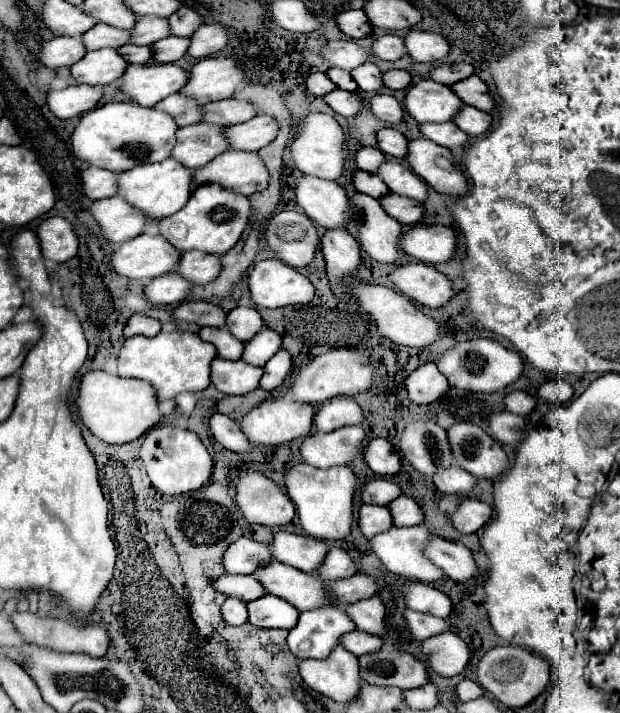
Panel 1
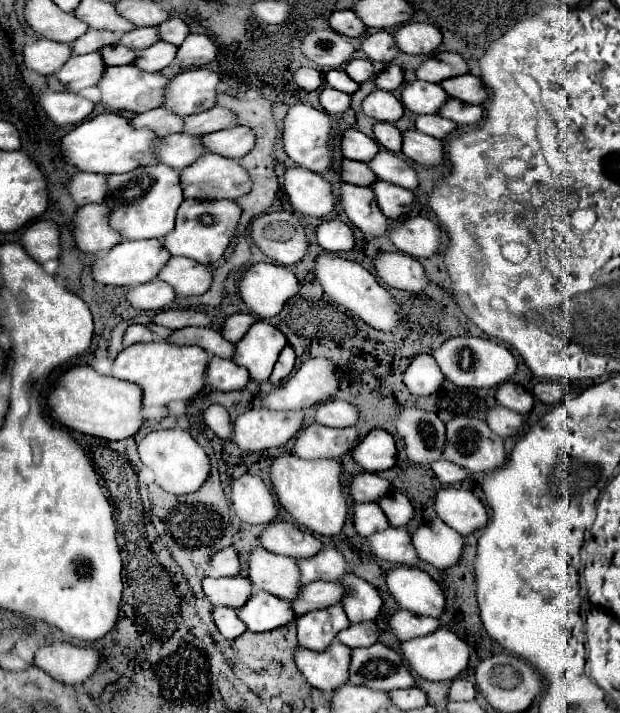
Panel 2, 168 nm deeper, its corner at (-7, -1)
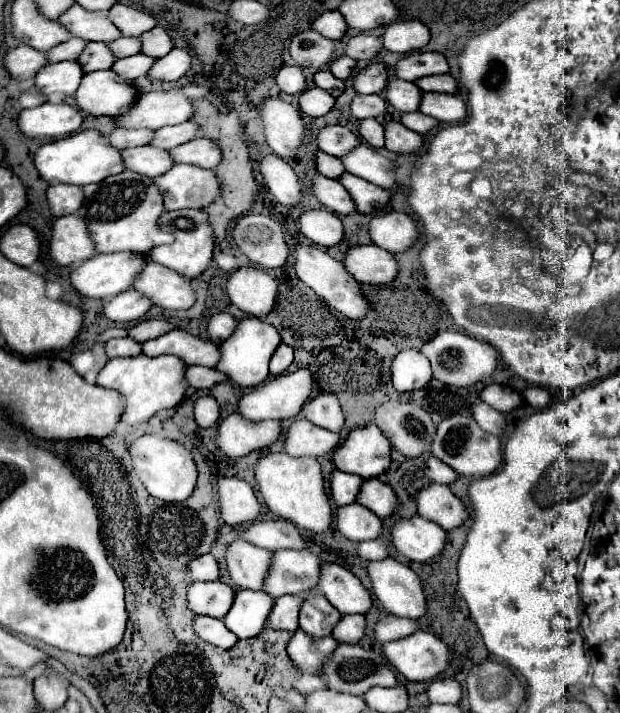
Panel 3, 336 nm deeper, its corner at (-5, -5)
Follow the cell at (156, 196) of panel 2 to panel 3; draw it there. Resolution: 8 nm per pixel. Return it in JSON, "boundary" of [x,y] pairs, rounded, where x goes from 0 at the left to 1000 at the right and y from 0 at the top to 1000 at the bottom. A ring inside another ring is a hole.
{"boundary":[[[200,238],[187,247],[174,247],[165,255],[135,261],[135,289],[129,300],[142,311],[148,337],[158,353],[216,353],[239,356],[255,342],[274,342],[281,331],[255,320],[258,303],[268,297],[265,275],[255,269],[248,250],[223,247],[223,241]]]}

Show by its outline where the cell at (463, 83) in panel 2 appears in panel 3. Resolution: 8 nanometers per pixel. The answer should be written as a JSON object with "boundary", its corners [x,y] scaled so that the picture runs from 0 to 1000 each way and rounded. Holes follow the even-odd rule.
{"boundary":[[[710,104],[710,107],[687,107],[681,112],[671,112],[671,121],[684,129],[713,129],[713,132],[739,132],[739,115],[729,104]]]}

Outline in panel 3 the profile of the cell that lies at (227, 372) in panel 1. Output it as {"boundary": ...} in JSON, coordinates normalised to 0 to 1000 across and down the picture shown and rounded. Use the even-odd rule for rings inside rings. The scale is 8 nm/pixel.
{"boundary":[[[306,513],[300,519],[300,533],[316,547],[339,547],[348,539],[368,536],[371,530],[361,522],[352,522],[348,516],[326,516],[326,513]]]}

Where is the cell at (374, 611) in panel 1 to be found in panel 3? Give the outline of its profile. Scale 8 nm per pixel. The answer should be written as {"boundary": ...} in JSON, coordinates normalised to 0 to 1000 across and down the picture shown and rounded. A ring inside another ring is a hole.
{"boundary":[[[523,791],[513,825],[548,861],[590,861],[600,850],[597,830],[558,797]]]}

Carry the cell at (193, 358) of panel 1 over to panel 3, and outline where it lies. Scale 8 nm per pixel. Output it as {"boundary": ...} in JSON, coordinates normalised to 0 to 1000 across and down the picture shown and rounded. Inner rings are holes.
{"boundary":[[[216,499],[216,502],[181,502],[161,519],[158,541],[184,544],[203,558],[203,575],[197,581],[197,592],[226,595],[242,589],[261,572],[284,572],[300,553],[300,513],[284,499]]]}

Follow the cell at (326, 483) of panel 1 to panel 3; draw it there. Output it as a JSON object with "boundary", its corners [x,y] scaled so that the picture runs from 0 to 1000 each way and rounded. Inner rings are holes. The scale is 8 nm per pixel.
{"boundary":[[[461,634],[452,637],[426,637],[413,656],[416,687],[429,704],[429,710],[452,727],[474,732],[481,741],[500,746],[526,746],[539,729],[535,707],[523,684],[519,654],[510,642],[468,642]]]}

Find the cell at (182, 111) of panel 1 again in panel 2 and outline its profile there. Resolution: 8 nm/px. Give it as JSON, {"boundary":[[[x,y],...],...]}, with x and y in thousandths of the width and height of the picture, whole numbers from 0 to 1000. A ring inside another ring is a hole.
{"boundary":[[[248,151],[248,154],[239,154],[239,157],[219,160],[213,165],[213,177],[216,180],[239,180],[239,182],[252,185],[255,191],[271,191],[271,188],[290,185],[294,165],[277,163],[274,157],[265,157],[265,151]]]}

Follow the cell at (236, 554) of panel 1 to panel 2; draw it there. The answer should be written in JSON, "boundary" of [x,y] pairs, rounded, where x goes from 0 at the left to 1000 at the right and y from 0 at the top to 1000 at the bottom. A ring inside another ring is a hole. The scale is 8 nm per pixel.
{"boundary":[[[374,766],[348,774],[339,783],[339,808],[381,808],[387,802],[387,785]]]}

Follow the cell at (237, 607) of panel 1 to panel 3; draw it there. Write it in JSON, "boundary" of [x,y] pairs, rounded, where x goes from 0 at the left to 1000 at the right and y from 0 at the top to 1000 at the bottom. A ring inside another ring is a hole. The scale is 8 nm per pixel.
{"boundary":[[[316,864],[316,870],[313,870],[313,884],[316,884],[316,889],[319,889],[326,898],[332,898],[332,900],[352,906],[352,909],[361,909],[361,912],[374,909],[374,906],[381,903],[381,898],[384,898],[384,895],[358,875],[358,870],[339,867],[339,864]]]}

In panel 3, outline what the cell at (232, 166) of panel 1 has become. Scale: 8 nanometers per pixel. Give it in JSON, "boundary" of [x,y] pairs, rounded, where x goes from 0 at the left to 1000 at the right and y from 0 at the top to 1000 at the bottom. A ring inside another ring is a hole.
{"boundary":[[[281,230],[274,241],[252,250],[252,258],[265,272],[268,295],[332,292],[358,269],[345,238],[306,230]]]}

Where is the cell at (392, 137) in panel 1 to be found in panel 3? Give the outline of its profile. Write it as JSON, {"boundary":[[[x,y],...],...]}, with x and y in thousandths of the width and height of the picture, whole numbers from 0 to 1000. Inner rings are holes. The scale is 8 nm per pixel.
{"boundary":[[[603,165],[584,168],[581,171],[581,188],[584,188],[587,199],[594,199],[597,205],[619,208],[619,177],[610,168],[603,168]]]}

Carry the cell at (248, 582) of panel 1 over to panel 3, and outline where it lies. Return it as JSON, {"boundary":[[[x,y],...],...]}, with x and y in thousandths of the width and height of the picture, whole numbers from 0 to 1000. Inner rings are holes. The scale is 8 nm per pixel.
{"boundary":[[[313,816],[303,825],[303,850],[313,861],[329,861],[342,867],[361,867],[377,844],[381,830],[371,819],[348,816]]]}

